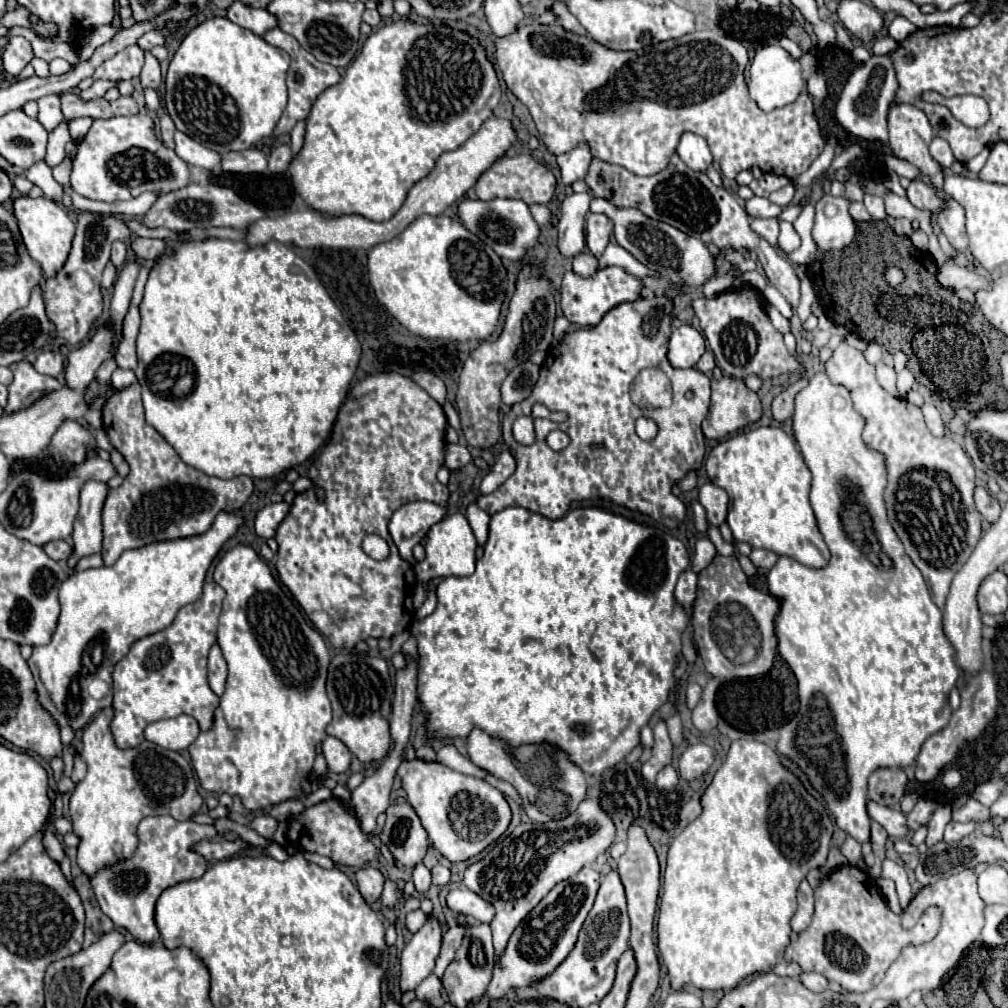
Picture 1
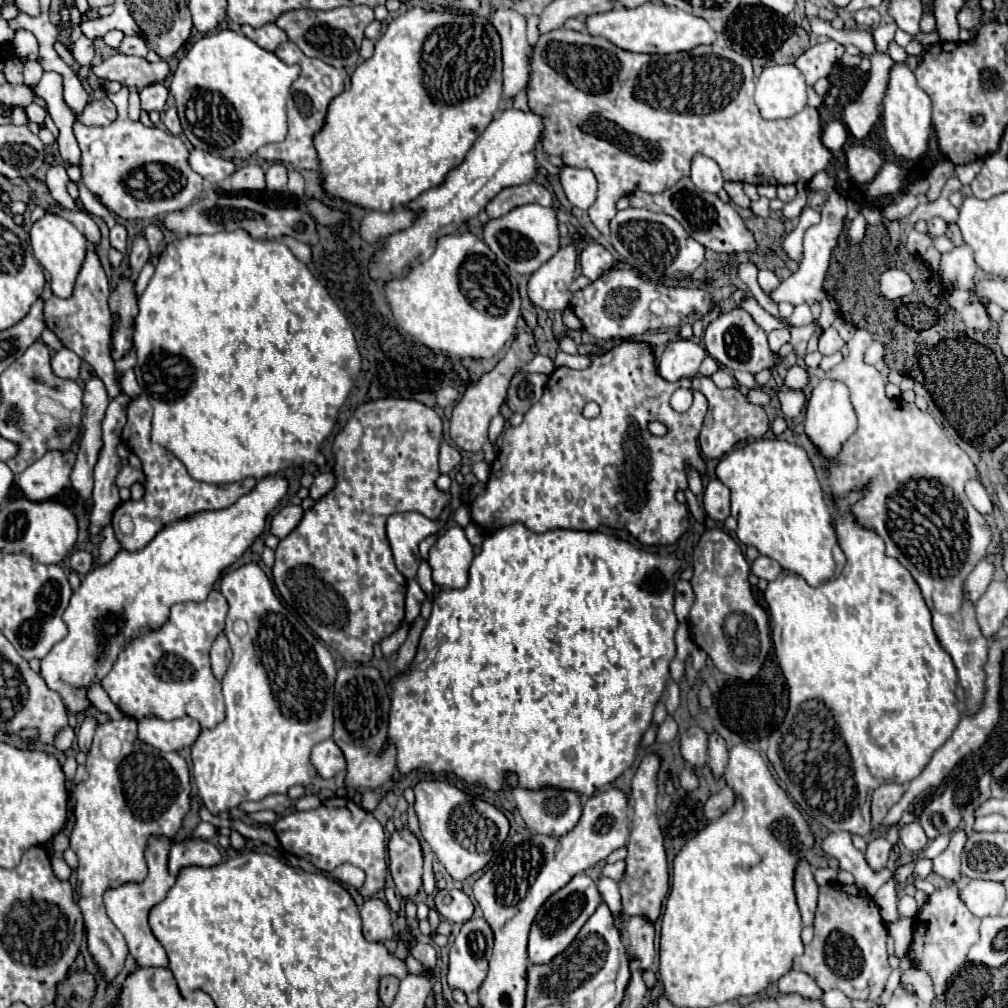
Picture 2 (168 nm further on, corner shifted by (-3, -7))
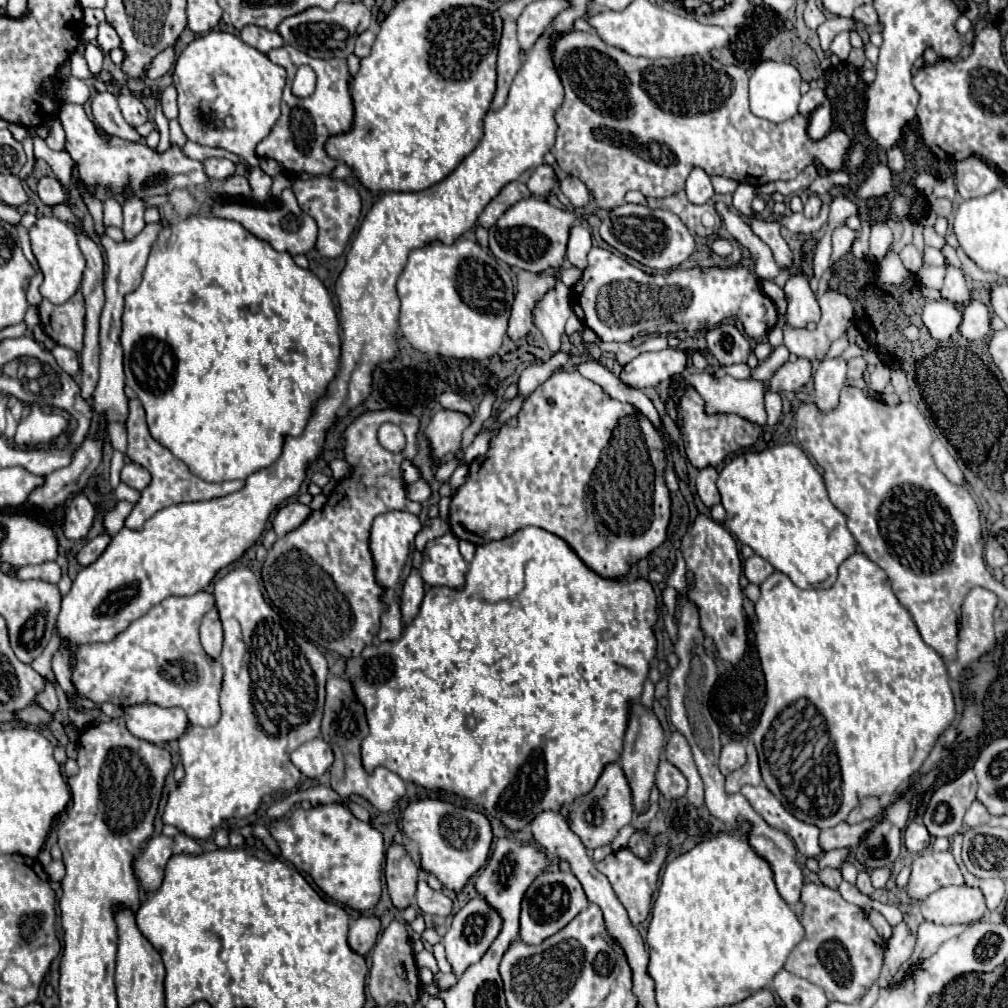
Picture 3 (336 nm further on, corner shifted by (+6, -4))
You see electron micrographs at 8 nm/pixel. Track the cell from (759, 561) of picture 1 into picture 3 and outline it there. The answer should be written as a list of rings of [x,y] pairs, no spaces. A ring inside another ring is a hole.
[[[750,556],[746,562],[744,562],[744,574],[746,574],[746,578],[752,582],[752,584],[762,584],[770,574],[774,572],[774,568],[772,568],[772,564],[768,564],[764,558],[760,558],[760,556]]]

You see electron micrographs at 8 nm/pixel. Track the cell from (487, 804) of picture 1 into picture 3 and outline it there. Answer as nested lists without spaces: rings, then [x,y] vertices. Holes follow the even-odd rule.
[[[430,798],[408,804],[402,814],[402,832],[410,840],[418,842],[422,870],[434,874],[444,888],[454,892],[460,892],[484,866],[492,842],[492,828],[484,814]]]

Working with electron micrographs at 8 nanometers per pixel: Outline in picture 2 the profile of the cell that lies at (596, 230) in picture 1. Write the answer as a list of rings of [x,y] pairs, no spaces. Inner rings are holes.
[[[553,29],[549,33],[539,35],[539,39],[529,55],[529,71],[531,71],[531,77],[527,83],[527,101],[529,101],[529,109],[535,111],[535,115],[539,115],[543,119],[543,127],[545,127],[543,129],[543,151],[547,155],[559,155],[563,159],[563,163],[569,167],[587,167],[595,173],[595,177],[599,181],[599,193],[597,193],[595,203],[589,207],[589,217],[591,217],[593,225],[599,229],[599,233],[605,237],[609,235],[609,221],[617,213],[615,203],[623,195],[629,195],[631,191],[637,191],[637,189],[647,191],[647,193],[661,193],[661,191],[673,187],[681,177],[689,175],[689,161],[695,153],[703,153],[703,155],[711,157],[713,161],[717,161],[725,181],[741,181],[741,183],[755,183],[755,185],[759,185],[759,183],[789,185],[789,183],[797,183],[797,181],[809,181],[815,173],[826,170],[827,165],[833,161],[832,152],[821,143],[821,123],[819,123],[819,113],[815,107],[805,107],[801,113],[797,113],[789,119],[781,119],[781,121],[765,121],[759,115],[759,109],[753,101],[755,83],[753,83],[751,59],[747,59],[747,55],[737,53],[729,47],[699,45],[699,47],[695,47],[691,51],[683,51],[683,53],[641,55],[641,53],[623,51],[603,37],[593,37],[589,33],[579,33],[579,31],[569,31],[569,29]]]

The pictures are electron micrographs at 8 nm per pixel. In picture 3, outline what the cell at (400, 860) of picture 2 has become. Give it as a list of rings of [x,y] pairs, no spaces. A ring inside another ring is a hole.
[[[392,844],[386,850],[386,868],[384,878],[388,886],[388,894],[392,904],[398,910],[412,906],[416,894],[416,880],[418,880],[418,866],[412,862],[404,846]]]

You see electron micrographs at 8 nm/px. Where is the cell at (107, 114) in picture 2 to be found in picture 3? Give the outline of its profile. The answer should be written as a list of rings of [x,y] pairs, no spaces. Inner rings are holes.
[[[100,92],[94,100],[92,100],[92,114],[96,118],[96,122],[100,124],[102,130],[106,130],[112,136],[130,140],[130,142],[140,142],[142,136],[126,124],[126,120],[122,118],[122,112],[118,108],[116,96],[112,92]]]

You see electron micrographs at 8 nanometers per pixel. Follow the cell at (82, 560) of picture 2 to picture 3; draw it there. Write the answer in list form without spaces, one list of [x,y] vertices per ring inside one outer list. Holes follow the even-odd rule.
[[[100,534],[100,536],[92,538],[90,542],[86,542],[84,548],[78,552],[78,562],[80,562],[82,566],[92,564],[92,562],[106,550],[106,546],[110,544],[110,540],[112,540],[110,534]]]

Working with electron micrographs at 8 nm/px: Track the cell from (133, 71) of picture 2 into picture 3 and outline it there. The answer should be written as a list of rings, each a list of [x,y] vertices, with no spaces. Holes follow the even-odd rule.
[[[174,46],[166,48],[164,52],[160,52],[160,54],[154,58],[154,62],[150,64],[150,68],[146,70],[146,78],[150,78],[150,80],[162,78],[162,76],[170,70],[172,62],[174,62]]]

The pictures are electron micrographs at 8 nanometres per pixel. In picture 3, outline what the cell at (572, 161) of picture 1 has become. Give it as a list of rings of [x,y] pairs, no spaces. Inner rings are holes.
[[[568,176],[564,180],[560,180],[560,190],[562,194],[578,208],[584,208],[590,202],[590,192],[586,188],[586,184],[582,184],[578,178]]]

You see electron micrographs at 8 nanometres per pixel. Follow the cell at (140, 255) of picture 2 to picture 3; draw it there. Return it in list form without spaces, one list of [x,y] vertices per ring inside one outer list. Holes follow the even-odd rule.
[[[130,188],[124,192],[124,202],[122,202],[122,208],[124,208],[124,236],[130,240],[134,238],[144,226],[144,210],[146,210],[146,202],[138,196],[134,196],[134,192],[130,192]]]

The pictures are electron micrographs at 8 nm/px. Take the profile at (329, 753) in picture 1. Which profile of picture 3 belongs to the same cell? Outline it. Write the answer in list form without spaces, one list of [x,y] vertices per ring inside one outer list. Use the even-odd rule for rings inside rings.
[[[314,738],[296,748],[290,754],[290,760],[304,776],[320,778],[332,766],[334,754],[332,748],[322,738]]]

